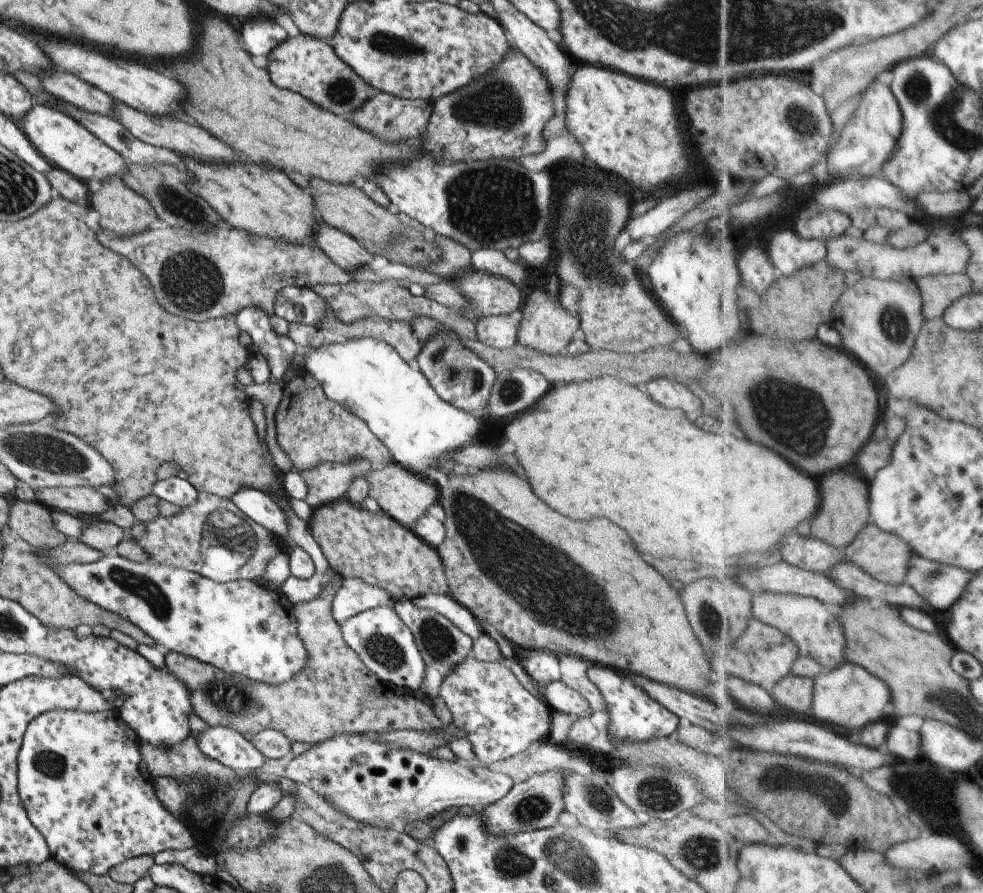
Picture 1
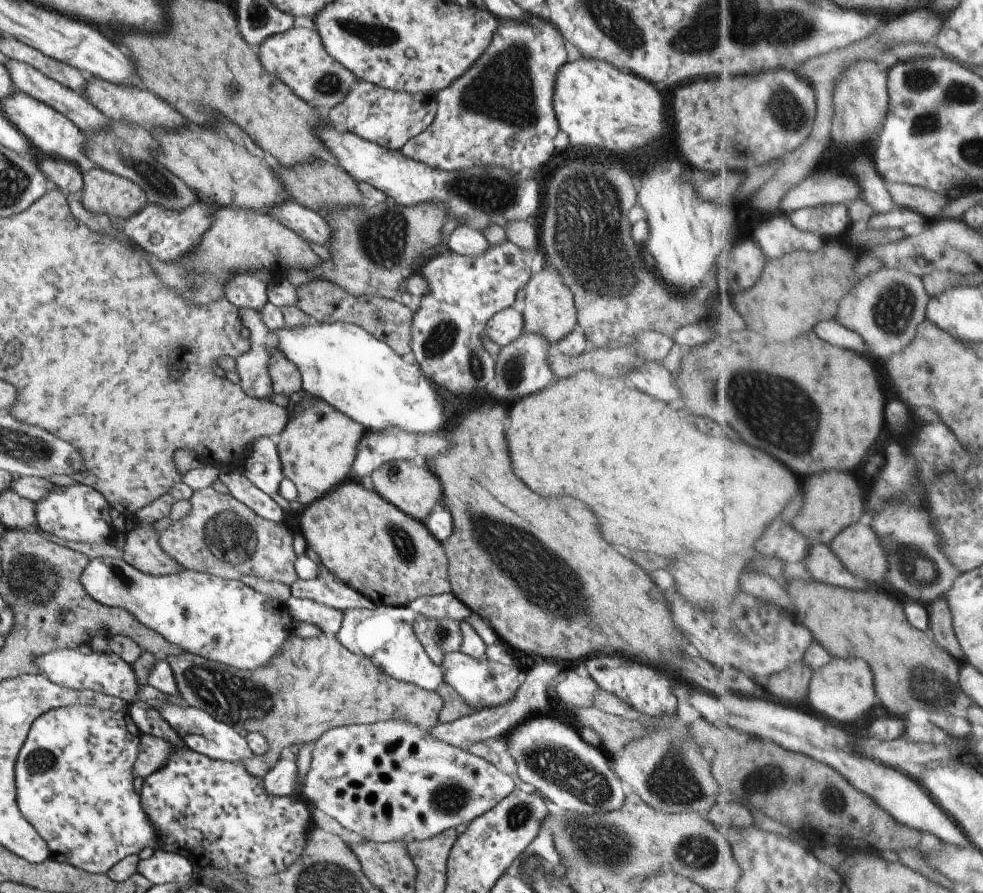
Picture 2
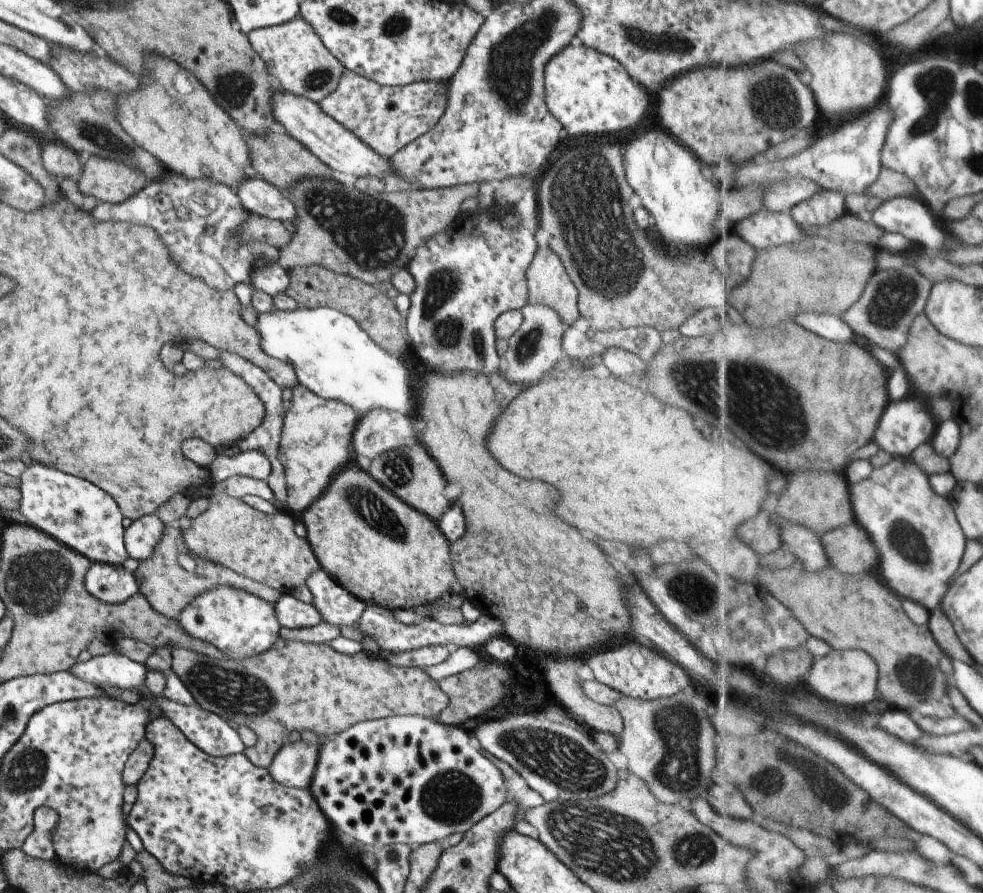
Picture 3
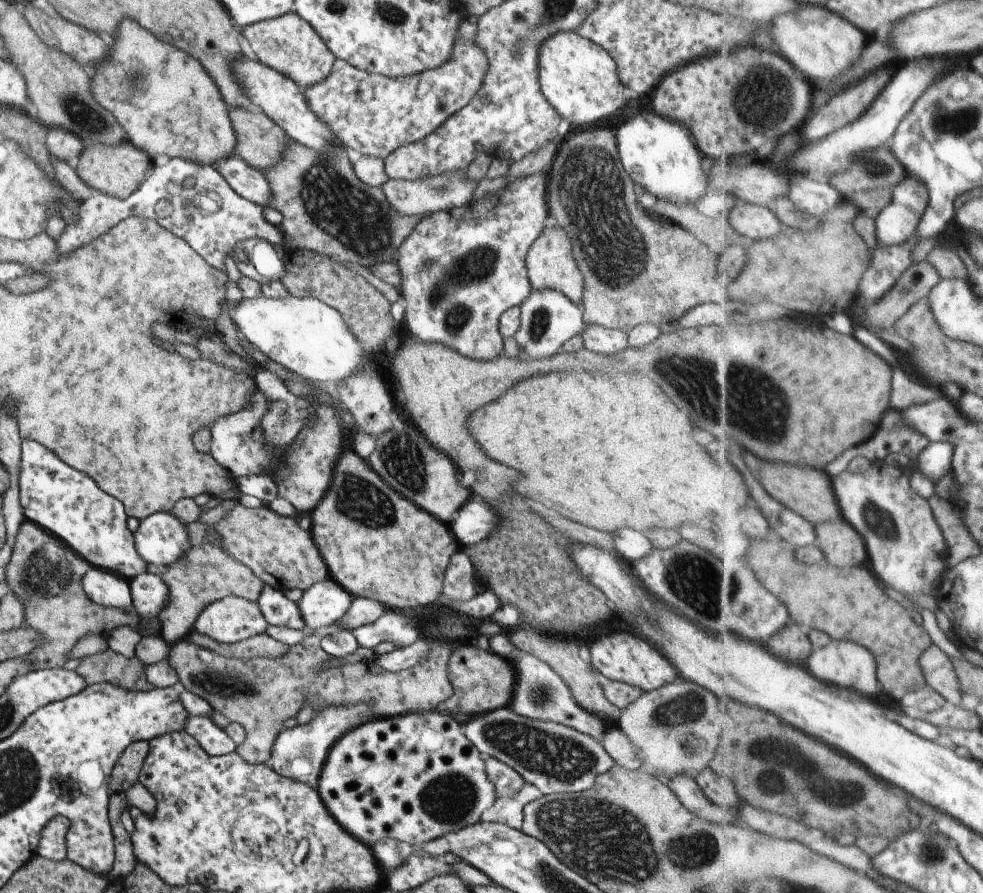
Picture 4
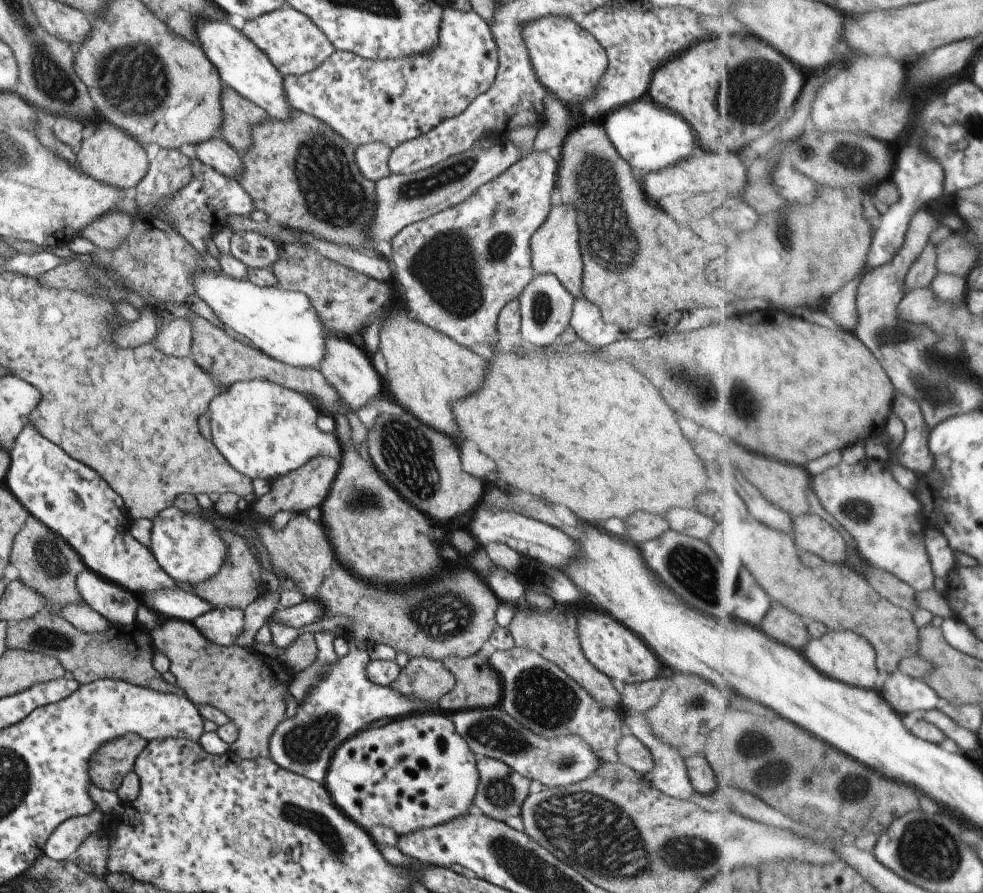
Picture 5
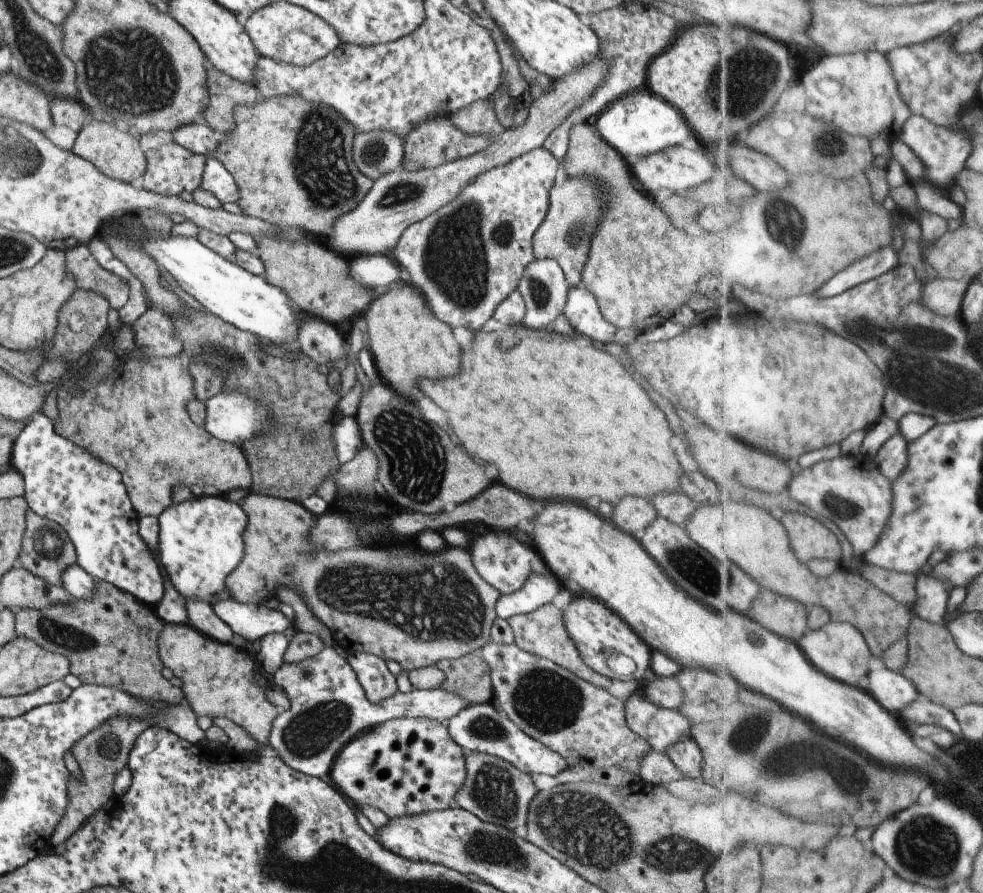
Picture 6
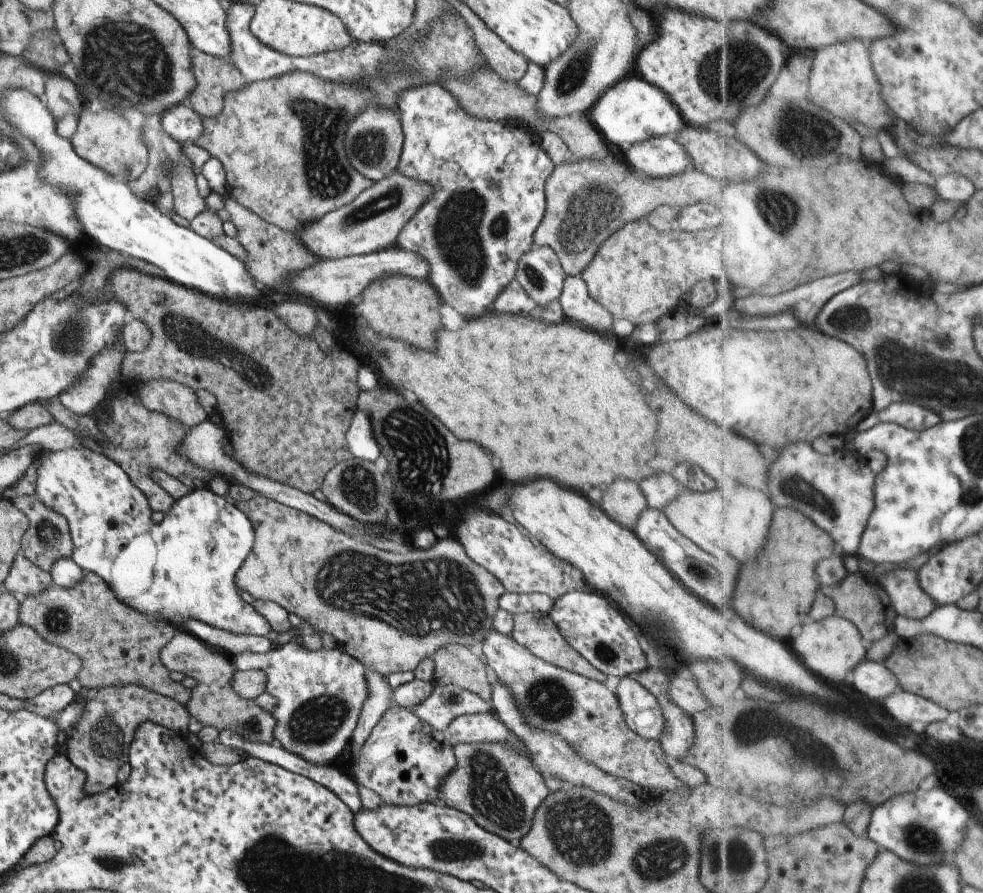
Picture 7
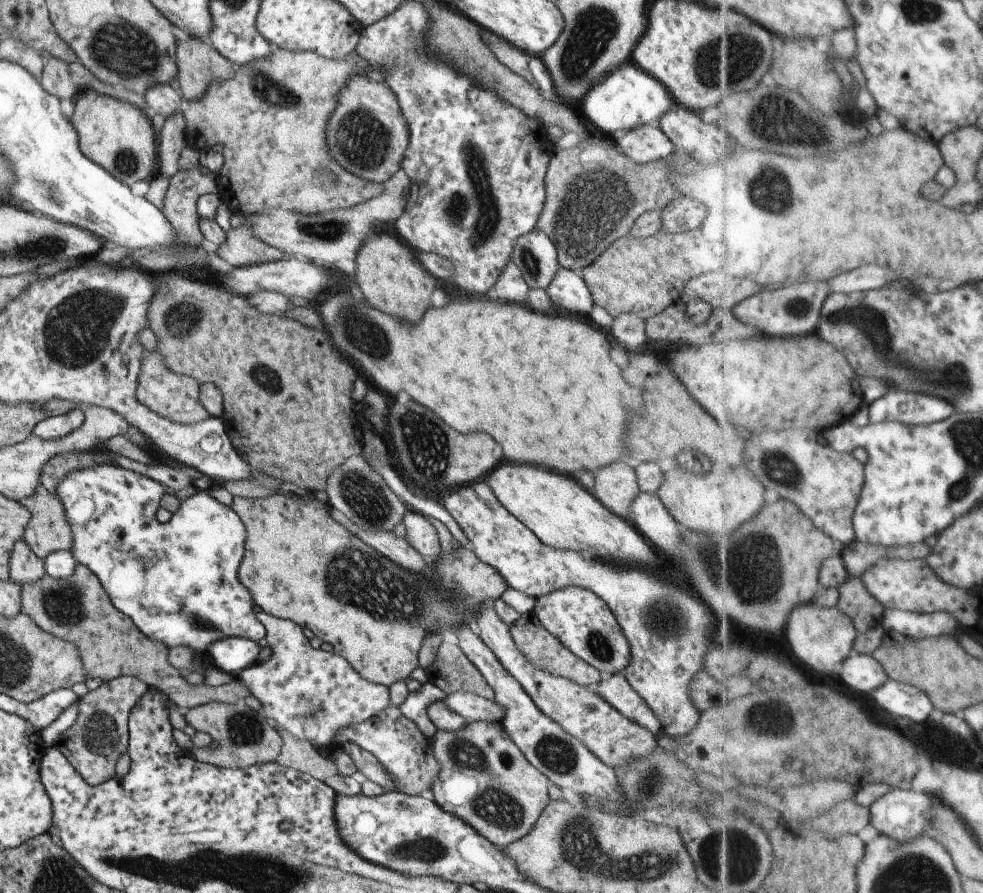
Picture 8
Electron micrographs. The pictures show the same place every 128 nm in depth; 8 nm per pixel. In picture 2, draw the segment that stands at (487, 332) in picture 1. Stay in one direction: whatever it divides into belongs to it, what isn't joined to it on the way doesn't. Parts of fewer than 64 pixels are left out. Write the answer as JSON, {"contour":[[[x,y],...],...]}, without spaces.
{"contour":[[[512,307],[496,312],[485,323],[484,334],[491,342],[503,347],[513,342],[523,330],[523,316]]]}

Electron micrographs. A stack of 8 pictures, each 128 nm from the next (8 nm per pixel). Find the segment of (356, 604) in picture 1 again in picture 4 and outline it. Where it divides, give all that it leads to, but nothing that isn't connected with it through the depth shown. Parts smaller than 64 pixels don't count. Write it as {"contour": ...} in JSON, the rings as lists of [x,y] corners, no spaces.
{"contour":[[[261,584],[261,594],[259,594],[256,603],[268,625],[294,631],[301,631],[305,626],[295,603],[287,600],[281,591],[275,590],[267,584]]]}

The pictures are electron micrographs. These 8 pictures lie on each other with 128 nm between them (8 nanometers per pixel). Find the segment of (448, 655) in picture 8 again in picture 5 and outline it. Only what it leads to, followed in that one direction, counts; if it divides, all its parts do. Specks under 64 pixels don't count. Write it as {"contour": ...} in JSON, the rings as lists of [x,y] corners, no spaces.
{"contour":[[[476,655],[466,656],[465,658],[447,656],[441,661],[441,664],[451,671],[455,684],[447,694],[444,694],[438,700],[436,707],[440,712],[451,715],[461,710],[491,708],[491,706],[498,705],[501,698],[501,681],[495,670],[487,666],[487,661],[483,662]]]}

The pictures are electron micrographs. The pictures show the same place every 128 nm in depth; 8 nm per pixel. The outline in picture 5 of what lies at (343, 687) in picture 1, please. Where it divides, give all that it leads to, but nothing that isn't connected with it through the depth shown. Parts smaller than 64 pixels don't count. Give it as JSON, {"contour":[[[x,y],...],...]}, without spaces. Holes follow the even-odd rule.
{"contour":[[[166,619],[149,632],[153,648],[169,660],[168,671],[175,677],[177,688],[187,700],[196,707],[213,706],[236,724],[238,736],[229,749],[240,759],[268,757],[271,733],[285,718],[285,698],[290,682],[285,666],[278,659],[271,659],[250,648],[211,644],[189,621]],[[411,658],[405,668],[400,668],[397,678],[388,688],[409,698],[421,698],[429,706],[437,705],[438,700],[447,694],[455,681],[450,670],[441,661],[427,658]]]}

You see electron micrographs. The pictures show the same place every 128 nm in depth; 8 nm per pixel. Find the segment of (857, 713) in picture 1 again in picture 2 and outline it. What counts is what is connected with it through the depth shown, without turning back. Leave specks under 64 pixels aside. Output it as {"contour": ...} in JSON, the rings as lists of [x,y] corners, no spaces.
{"contour":[[[833,657],[823,668],[814,671],[809,690],[809,701],[815,712],[837,720],[841,724],[855,724],[867,716],[877,704],[881,704],[877,694],[876,680],[872,666],[863,658]]]}

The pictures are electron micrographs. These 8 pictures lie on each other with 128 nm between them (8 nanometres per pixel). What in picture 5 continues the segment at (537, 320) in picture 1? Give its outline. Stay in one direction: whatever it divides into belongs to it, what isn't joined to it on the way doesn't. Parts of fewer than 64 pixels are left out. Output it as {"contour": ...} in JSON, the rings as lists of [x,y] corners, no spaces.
{"contour":[[[559,204],[550,206],[547,218],[543,224],[529,237],[530,266],[533,274],[553,274],[559,284],[571,294],[573,298],[581,298],[582,260],[579,254],[579,228],[577,228],[577,214],[573,204]]]}

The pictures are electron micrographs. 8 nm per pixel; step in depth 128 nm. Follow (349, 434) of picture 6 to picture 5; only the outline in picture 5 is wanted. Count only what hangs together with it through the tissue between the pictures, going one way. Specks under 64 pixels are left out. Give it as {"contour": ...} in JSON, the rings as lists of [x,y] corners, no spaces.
{"contour":[[[263,379],[234,382],[209,402],[207,412],[213,446],[233,470],[251,480],[271,482],[316,456],[341,460],[335,432],[321,432],[315,424],[317,409],[301,394],[278,384]]]}

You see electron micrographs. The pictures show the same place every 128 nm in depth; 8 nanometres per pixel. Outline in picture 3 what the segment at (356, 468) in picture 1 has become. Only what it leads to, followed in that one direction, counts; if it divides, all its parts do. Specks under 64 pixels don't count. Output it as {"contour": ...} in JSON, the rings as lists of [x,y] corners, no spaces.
{"contour":[[[299,383],[292,387],[288,409],[285,411],[277,460],[285,477],[286,506],[293,512],[303,512],[321,496],[335,474],[349,462],[352,428],[355,428],[358,414],[343,402],[323,400]]]}

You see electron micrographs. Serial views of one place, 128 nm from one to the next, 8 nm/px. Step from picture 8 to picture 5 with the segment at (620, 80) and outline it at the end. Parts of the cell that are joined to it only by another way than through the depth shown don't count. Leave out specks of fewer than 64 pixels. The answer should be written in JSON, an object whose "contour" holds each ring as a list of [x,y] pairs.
{"contour":[[[646,96],[619,106],[613,114],[607,116],[603,128],[617,154],[630,168],[639,168],[645,174],[659,173],[663,168],[689,158],[697,144],[692,128],[681,116],[653,103]]]}

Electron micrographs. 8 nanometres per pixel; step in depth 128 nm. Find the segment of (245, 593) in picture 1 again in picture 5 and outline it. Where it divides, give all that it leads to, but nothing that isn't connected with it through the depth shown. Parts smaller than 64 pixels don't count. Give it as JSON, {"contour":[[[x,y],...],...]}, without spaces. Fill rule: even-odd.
{"contour":[[[85,568],[75,578],[75,590],[84,604],[114,624],[131,624],[136,618],[138,596],[111,584]],[[235,606],[215,607],[191,620],[201,636],[219,647],[231,646],[243,630],[243,610]]]}

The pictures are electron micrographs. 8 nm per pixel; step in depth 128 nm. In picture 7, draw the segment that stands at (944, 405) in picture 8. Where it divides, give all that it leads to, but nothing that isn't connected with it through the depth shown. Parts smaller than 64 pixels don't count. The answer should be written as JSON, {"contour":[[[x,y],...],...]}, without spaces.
{"contour":[[[893,402],[889,408],[881,412],[872,411],[867,420],[863,420],[858,426],[858,430],[871,430],[879,423],[897,423],[901,426],[913,430],[925,430],[943,421],[941,414],[919,406],[915,402]]]}

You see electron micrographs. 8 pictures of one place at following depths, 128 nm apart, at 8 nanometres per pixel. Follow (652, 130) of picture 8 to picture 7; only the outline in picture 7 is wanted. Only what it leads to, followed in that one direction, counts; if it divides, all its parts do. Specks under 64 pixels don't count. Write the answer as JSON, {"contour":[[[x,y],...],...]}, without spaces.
{"contour":[[[671,136],[635,142],[623,154],[630,168],[649,179],[677,176],[684,169],[692,168],[686,151]]]}

